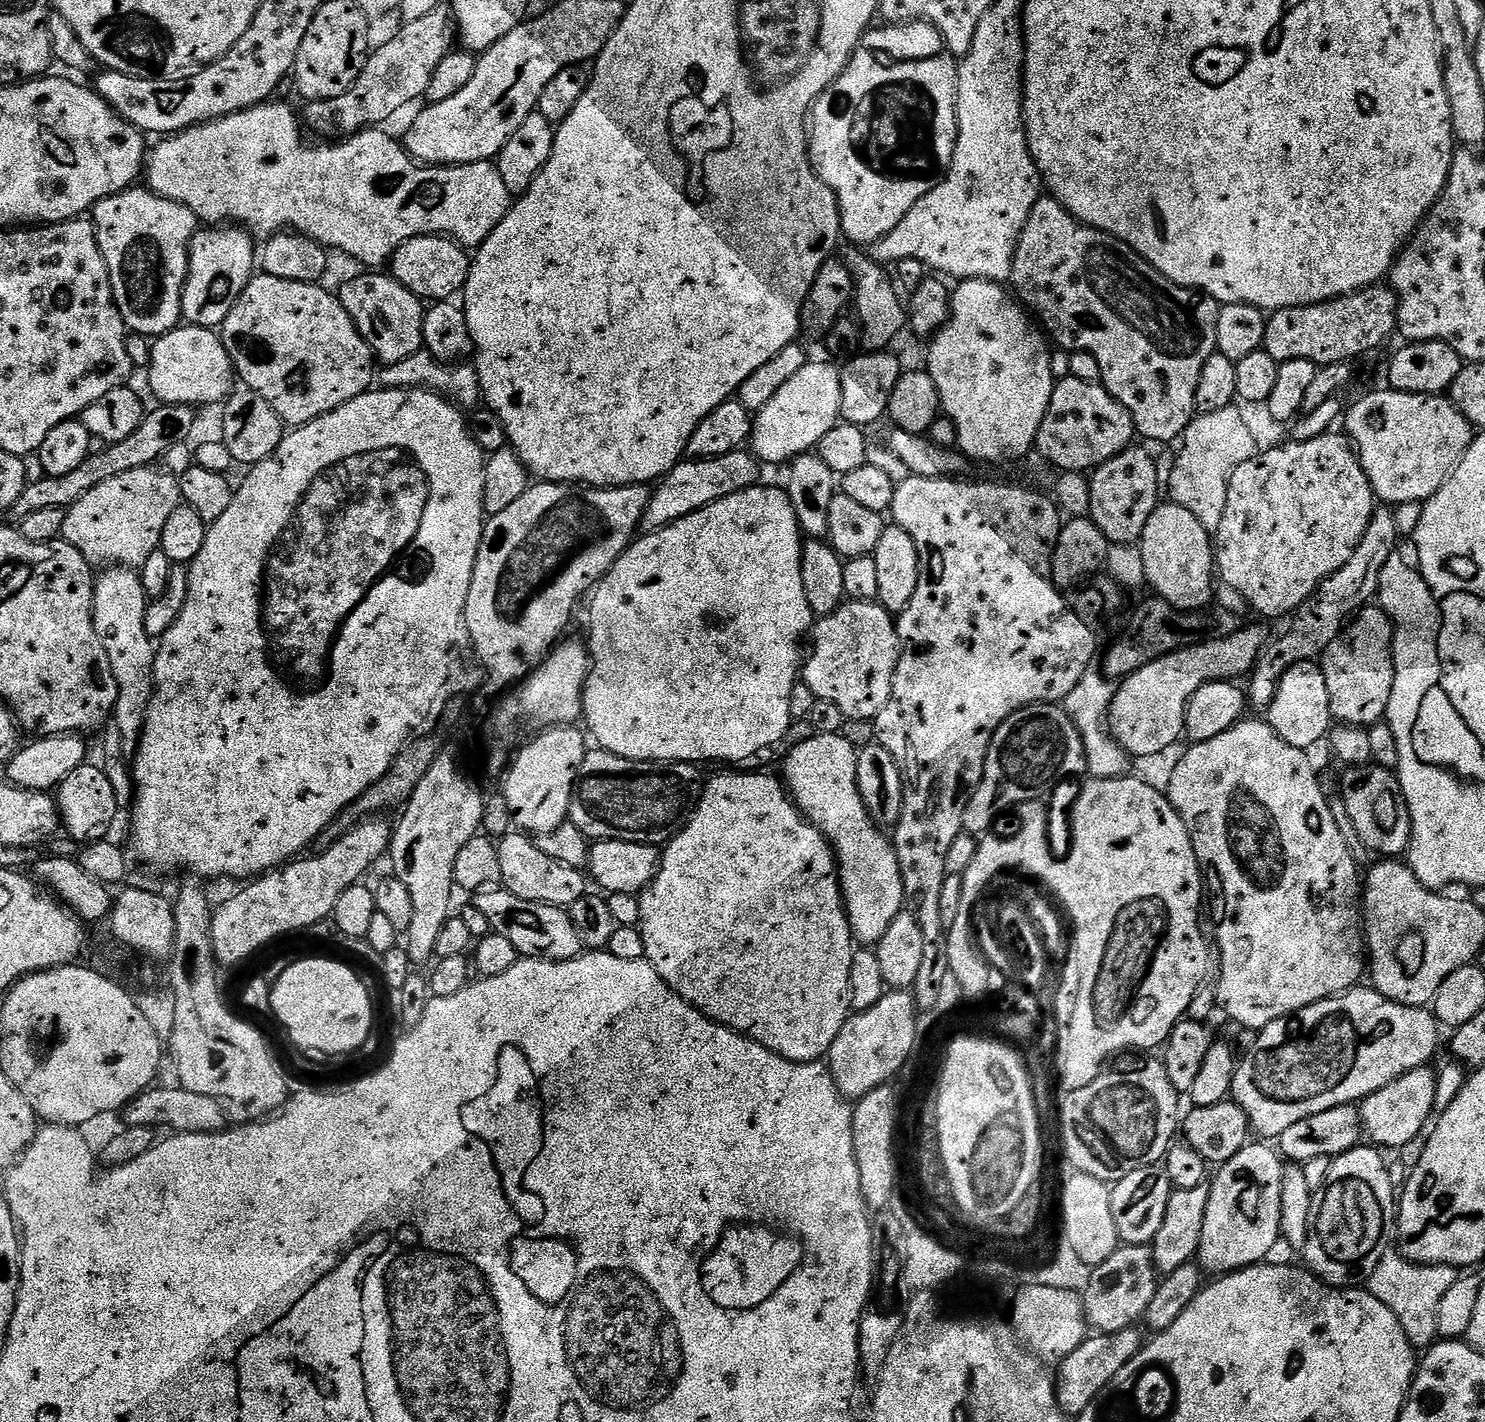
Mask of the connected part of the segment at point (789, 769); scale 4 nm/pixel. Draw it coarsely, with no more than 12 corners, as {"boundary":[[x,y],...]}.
{"boundary":[[812,734],[782,780],[836,854],[853,941],[905,911],[896,847],[856,785],[858,749]]}

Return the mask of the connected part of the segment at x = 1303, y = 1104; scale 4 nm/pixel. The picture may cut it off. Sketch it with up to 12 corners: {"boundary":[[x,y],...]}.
{"boundary":[[1371,986],[1270,1022],[1230,1096],[1278,1138],[1425,1067],[1438,1021]]}

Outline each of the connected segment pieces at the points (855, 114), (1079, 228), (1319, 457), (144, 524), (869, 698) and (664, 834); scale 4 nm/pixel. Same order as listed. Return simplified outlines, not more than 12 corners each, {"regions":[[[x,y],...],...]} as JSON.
{"regions":[[[865,32],[816,99],[812,166],[852,246],[954,158],[957,57]],[[1041,195],[1011,287],[1148,440],[1197,415],[1220,301]],[[1347,435],[1242,462],[1219,579],[1291,617],[1350,562],[1374,493]],[[153,466],[82,494],[63,540],[93,566],[139,570],[182,504]],[[848,600],[819,617],[802,680],[875,721],[900,661],[893,613]],[[584,755],[570,823],[667,845],[700,803],[695,764]]]}

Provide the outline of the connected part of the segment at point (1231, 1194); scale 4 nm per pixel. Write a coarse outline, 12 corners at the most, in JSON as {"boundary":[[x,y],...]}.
{"boundary":[[1249,1142],[1211,1181],[1198,1264],[1227,1274],[1281,1243],[1285,1161]]}

